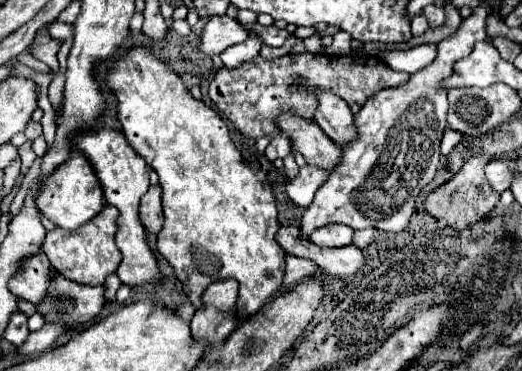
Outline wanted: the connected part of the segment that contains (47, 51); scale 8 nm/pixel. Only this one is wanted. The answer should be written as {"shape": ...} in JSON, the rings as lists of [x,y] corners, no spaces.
{"shape":[[[51,39],[51,42],[41,46],[32,47],[32,55],[46,63],[53,73],[57,73],[60,69],[59,62],[57,59],[57,51],[61,46],[62,39]]]}

